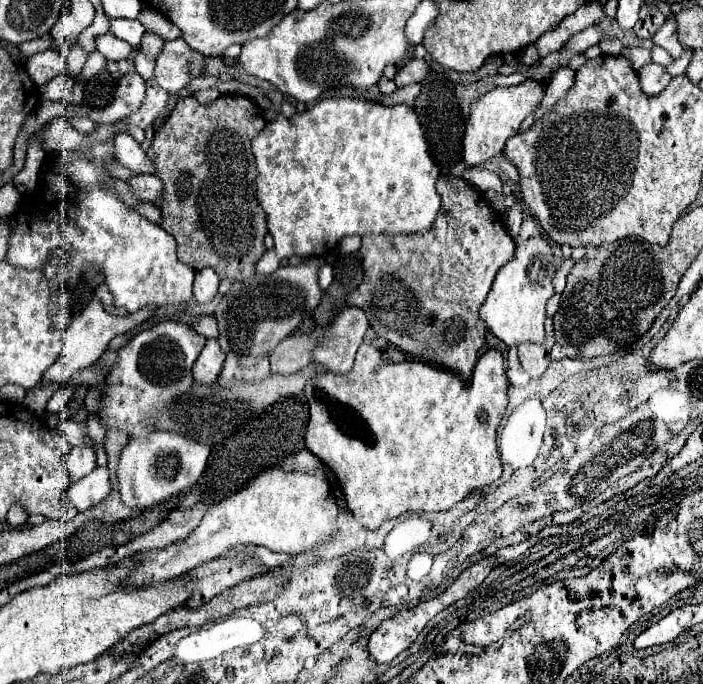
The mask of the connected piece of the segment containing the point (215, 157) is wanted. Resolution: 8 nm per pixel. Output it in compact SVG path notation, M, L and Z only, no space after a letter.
M221 96L217 98L211 106L201 106L195 98L181 98L175 106L175 110L171 112L171 116L167 118L167 122L157 130L155 138L153 138L153 144L151 148L147 150L147 154L151 156L151 160L155 160L155 166L157 166L157 176L163 180L163 202L159 204L161 208L161 214L163 214L163 220L161 220L161 228L165 232L169 232L175 242L177 242L177 256L183 264L191 266L193 270L203 270L203 268L213 268L217 272L217 276L221 280L229 278L233 282L243 282L243 280L249 280L253 274L255 274L255 266L259 262L259 258L265 254L265 244L263 244L263 238L267 234L267 216L257 200L257 188L255 188L255 180L257 180L257 168L255 168L255 158L253 158L253 152L251 152L251 138L257 136L267 122L263 122L265 118L261 116L261 108L251 100L251 98L245 98L245 96Z

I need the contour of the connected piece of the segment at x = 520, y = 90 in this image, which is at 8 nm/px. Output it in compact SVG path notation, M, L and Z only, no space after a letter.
M525 80L519 86L511 88L495 88L481 98L471 102L471 116L465 126L465 136L463 136L463 160L467 166L479 166L487 162L489 158L497 156L503 152L507 138L515 136L519 132L521 122L529 112L533 112L541 98L545 94L545 88L541 82L535 80Z

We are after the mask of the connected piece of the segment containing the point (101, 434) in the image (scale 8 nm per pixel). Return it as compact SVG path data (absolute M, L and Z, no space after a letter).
M95 414L89 416L89 420L87 420L87 434L97 442L97 446L101 446L103 438L105 438L105 428L103 428L101 420Z

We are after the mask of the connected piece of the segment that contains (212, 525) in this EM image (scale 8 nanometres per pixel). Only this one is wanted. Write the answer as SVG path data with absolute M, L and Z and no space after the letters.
M283 464L273 466L253 480L253 492L245 492L243 498L237 498L237 506L231 506L231 500L235 498L223 498L221 502L211 504L201 524L185 540L163 550L135 554L131 558L135 570L129 574L129 582L125 586L141 588L175 580L189 570L247 544L263 546L271 552L295 558L297 554L319 550L321 544L339 532L339 508L321 472L295 472L285 470Z

